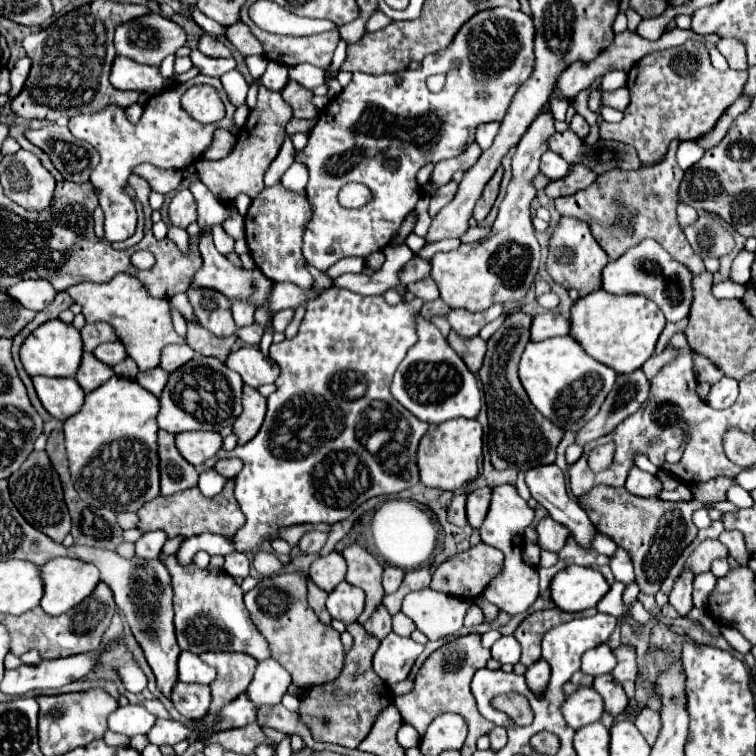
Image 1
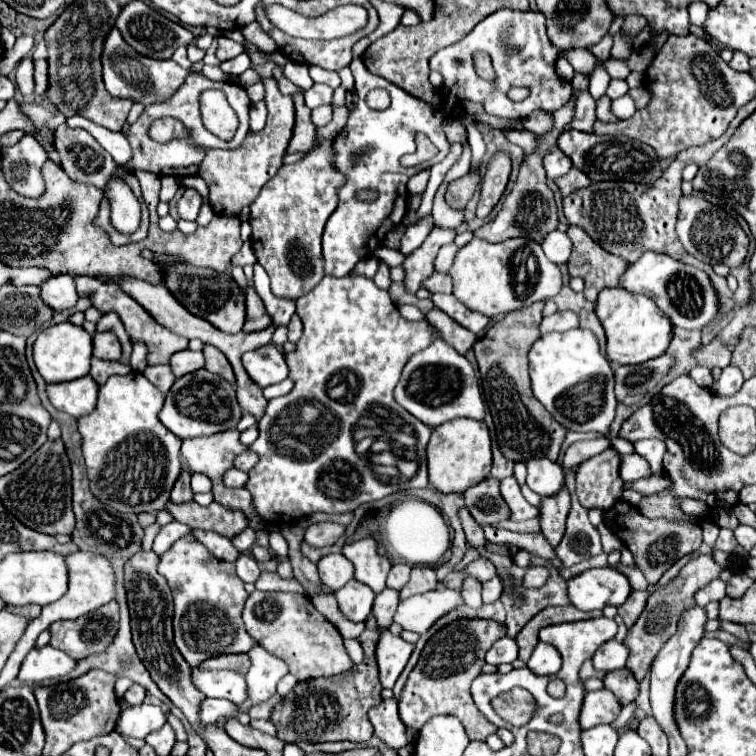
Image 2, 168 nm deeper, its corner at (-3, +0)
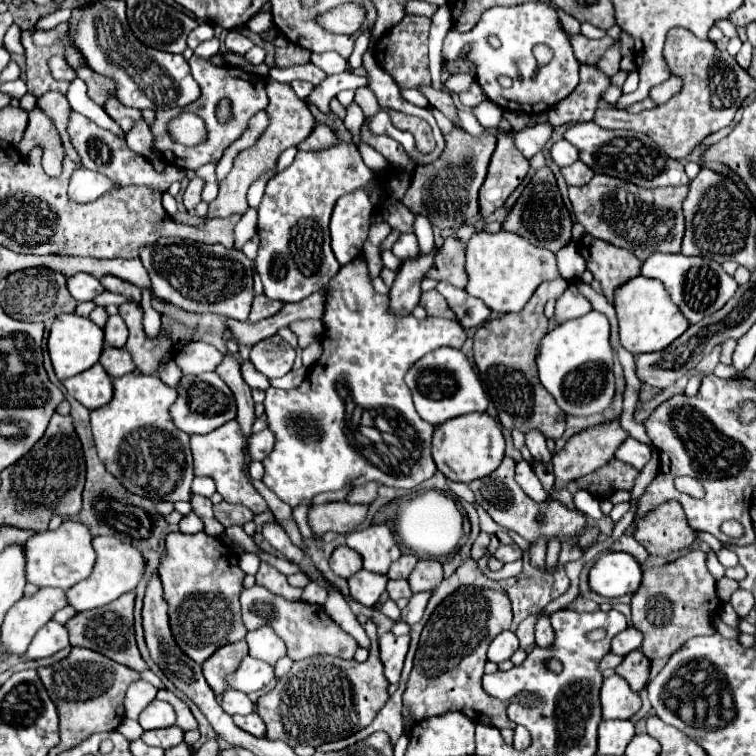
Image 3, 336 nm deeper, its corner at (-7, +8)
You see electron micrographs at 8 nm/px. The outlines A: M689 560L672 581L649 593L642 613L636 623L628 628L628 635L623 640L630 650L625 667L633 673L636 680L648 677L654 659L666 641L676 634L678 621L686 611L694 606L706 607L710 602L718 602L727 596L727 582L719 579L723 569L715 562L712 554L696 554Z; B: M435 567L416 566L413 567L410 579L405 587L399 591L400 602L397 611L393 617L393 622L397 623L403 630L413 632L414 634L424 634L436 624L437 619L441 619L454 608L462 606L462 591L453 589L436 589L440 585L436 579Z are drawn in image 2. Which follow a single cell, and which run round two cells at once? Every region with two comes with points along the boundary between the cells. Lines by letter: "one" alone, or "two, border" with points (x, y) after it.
A: two, border (718, 578), (710, 580), (695, 594), (696, 605)
B: two, border (435, 589), (414, 594), (401, 600)

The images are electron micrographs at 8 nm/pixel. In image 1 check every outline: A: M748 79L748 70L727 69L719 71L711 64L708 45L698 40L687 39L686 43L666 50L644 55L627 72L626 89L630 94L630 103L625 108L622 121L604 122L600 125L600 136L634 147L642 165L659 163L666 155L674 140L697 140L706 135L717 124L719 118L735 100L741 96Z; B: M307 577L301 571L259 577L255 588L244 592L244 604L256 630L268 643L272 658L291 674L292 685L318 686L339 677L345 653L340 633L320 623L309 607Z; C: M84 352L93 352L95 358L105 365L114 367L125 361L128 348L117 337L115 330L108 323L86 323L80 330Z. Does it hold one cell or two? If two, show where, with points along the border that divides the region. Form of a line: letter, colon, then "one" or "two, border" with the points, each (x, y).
A: one
B: one
C: two, border (120, 340), (105, 341), (91, 351)

